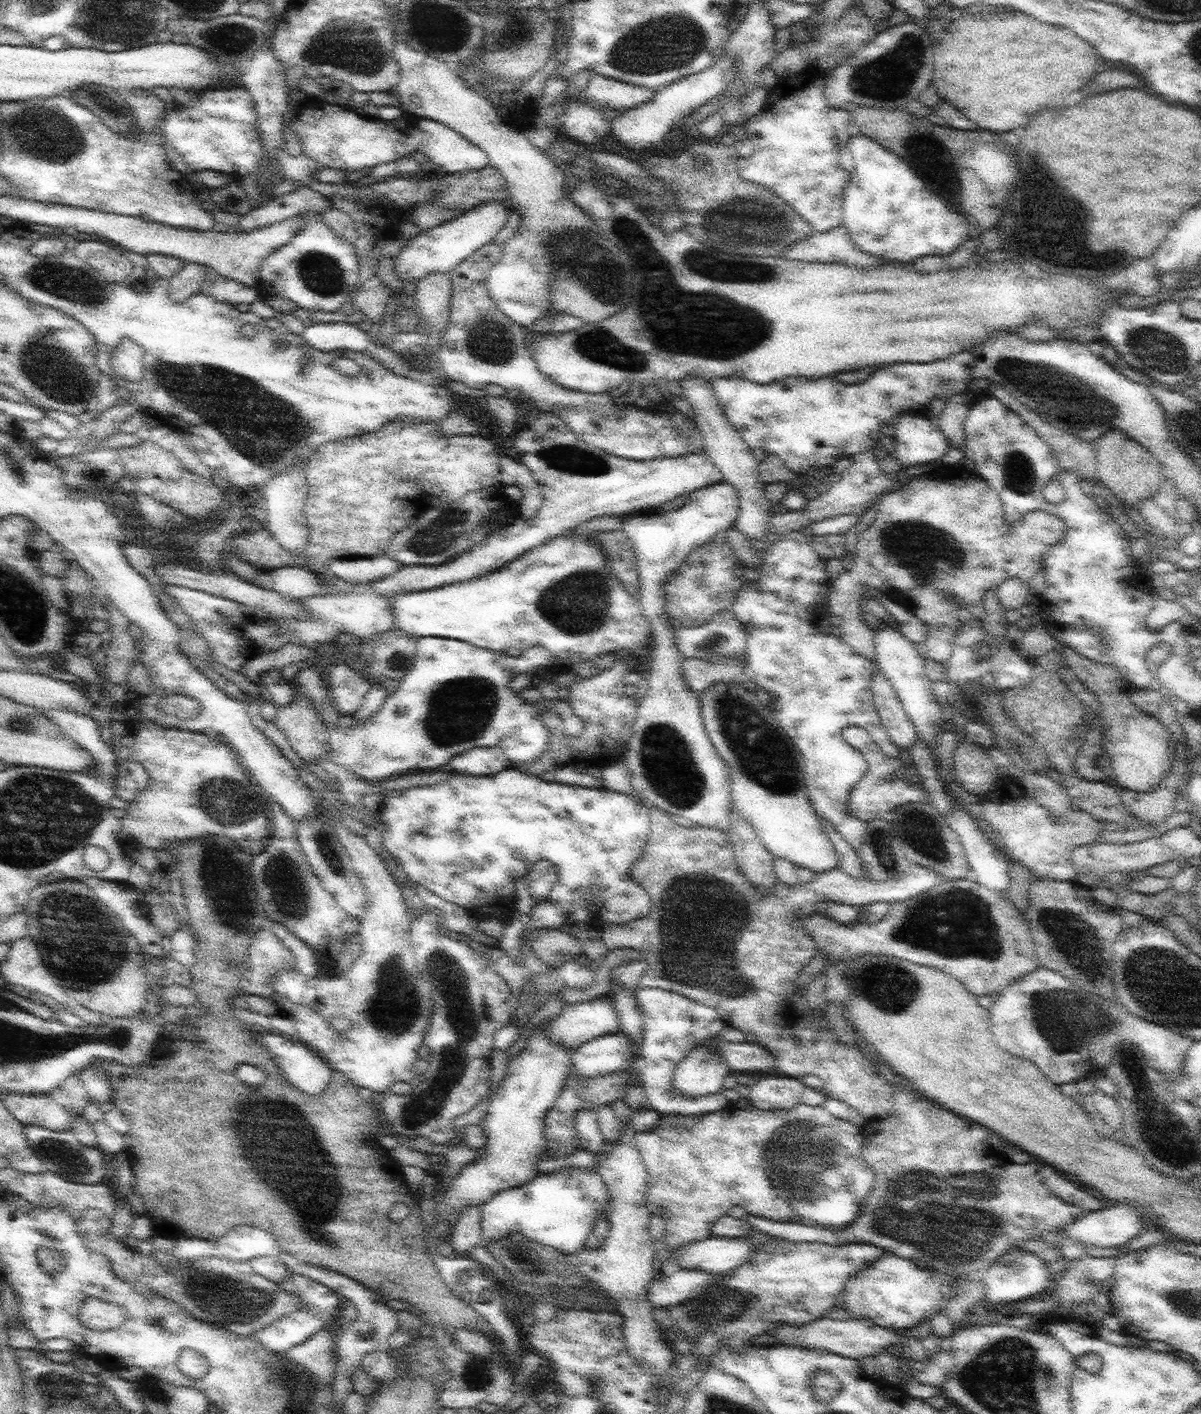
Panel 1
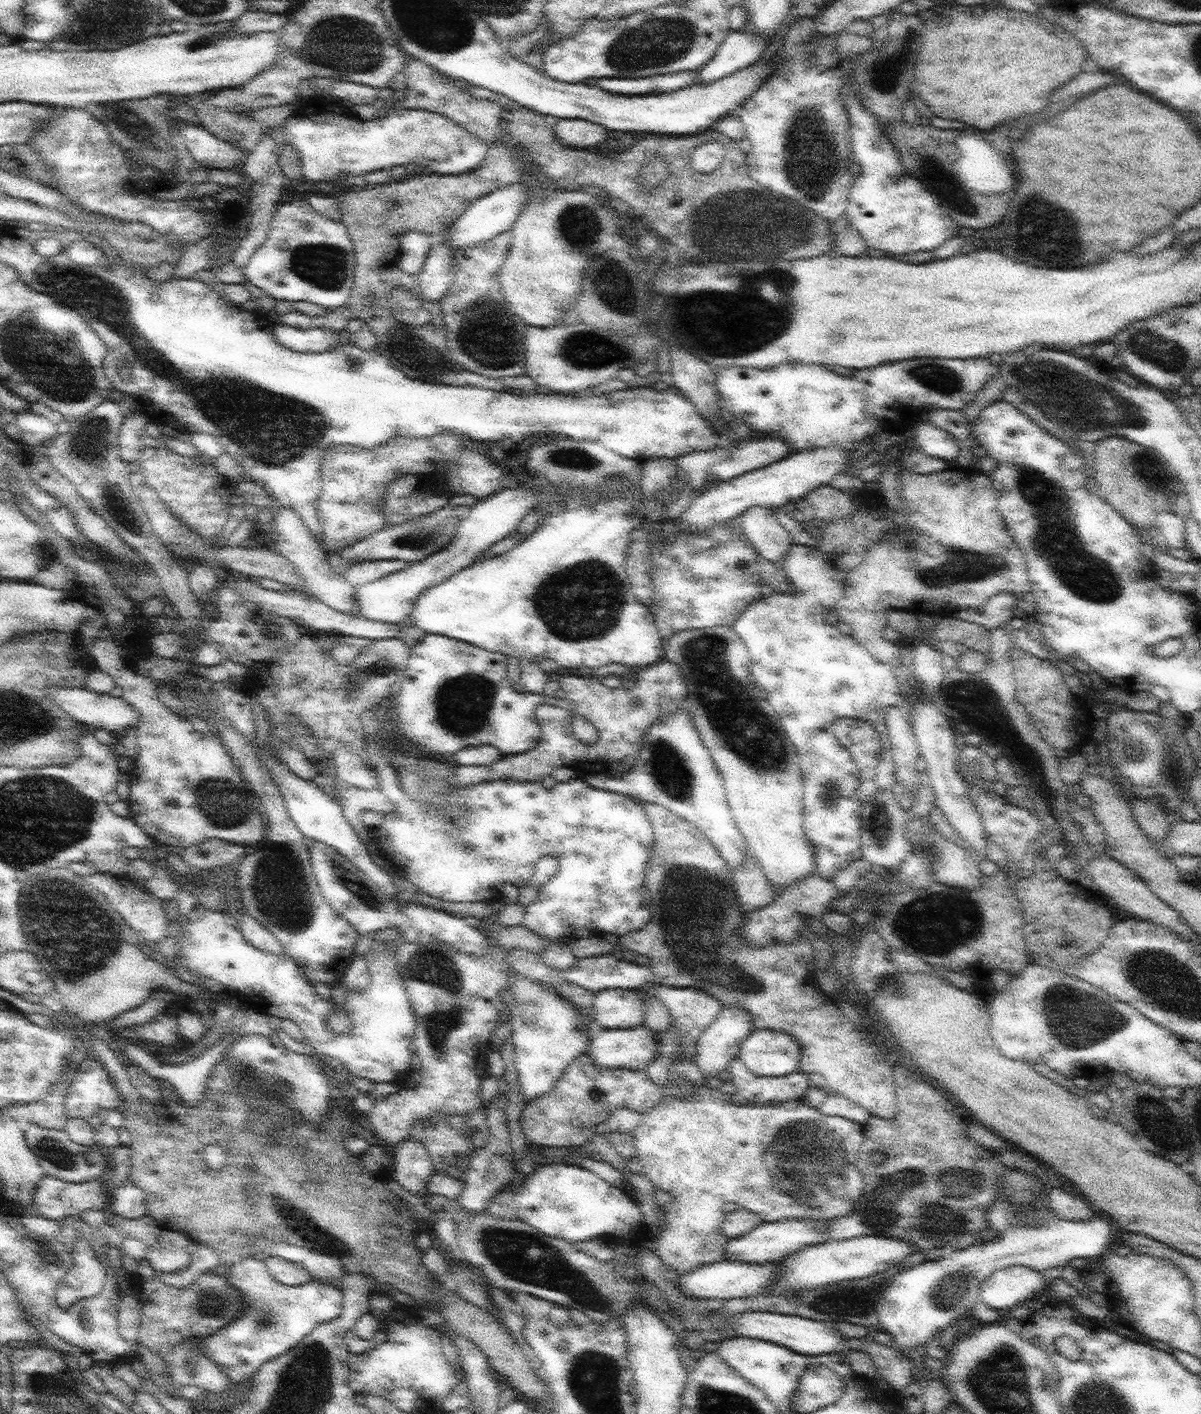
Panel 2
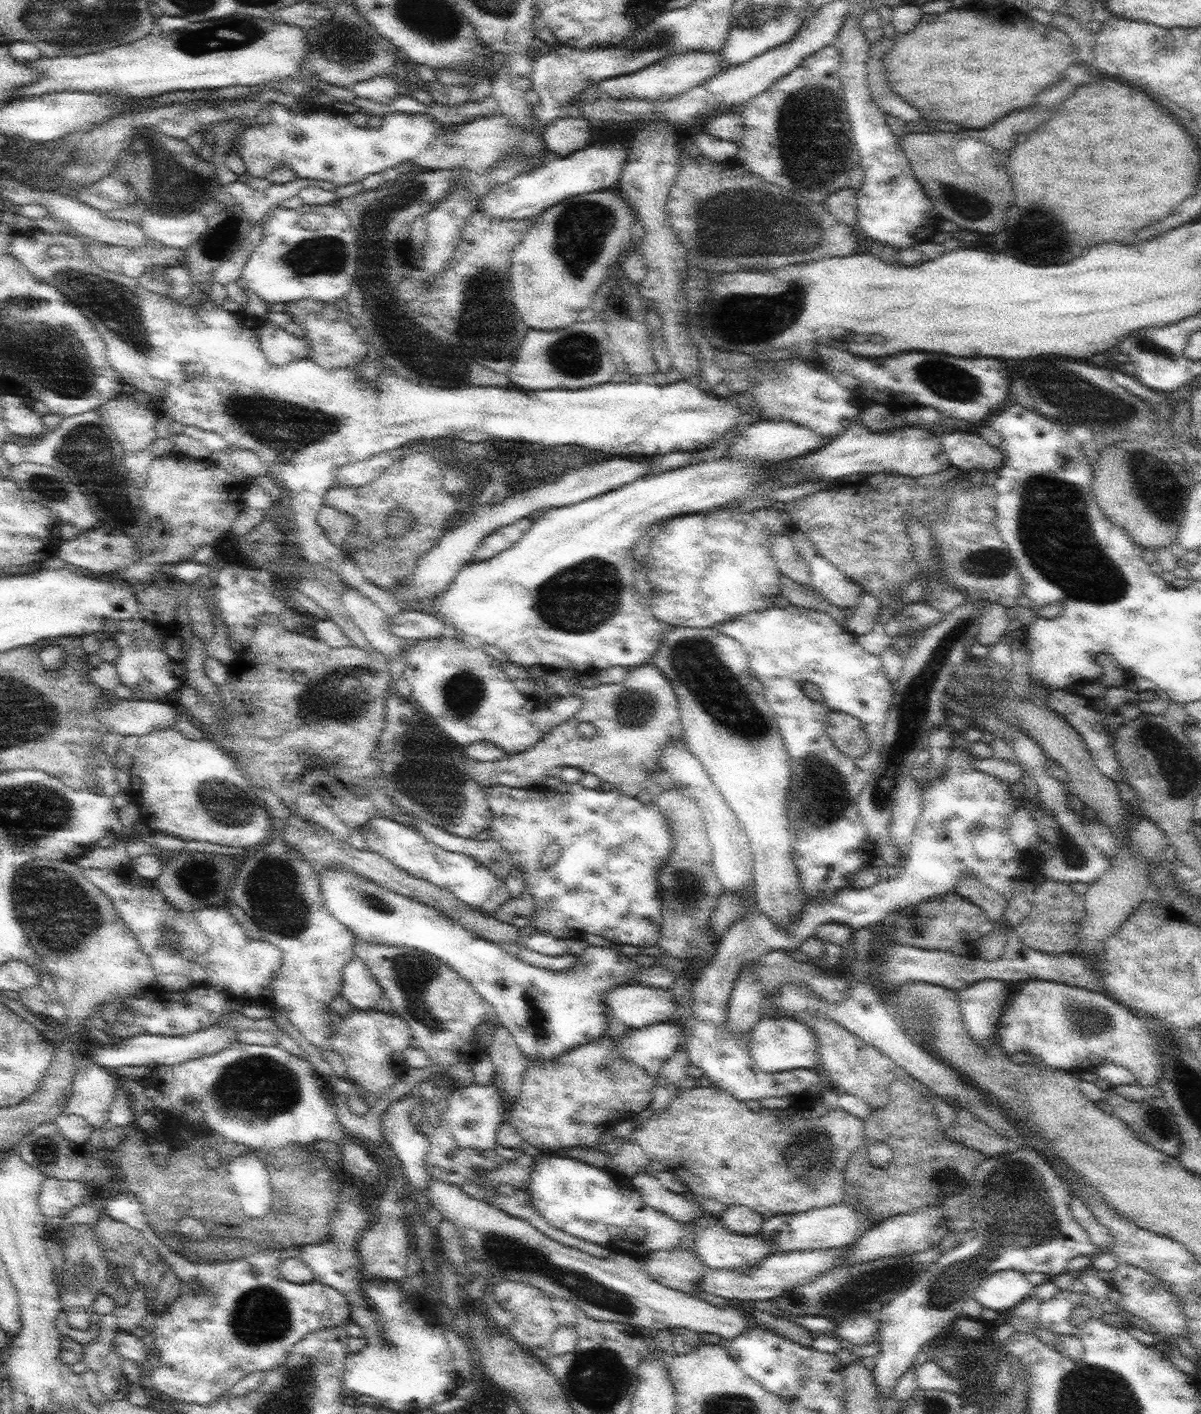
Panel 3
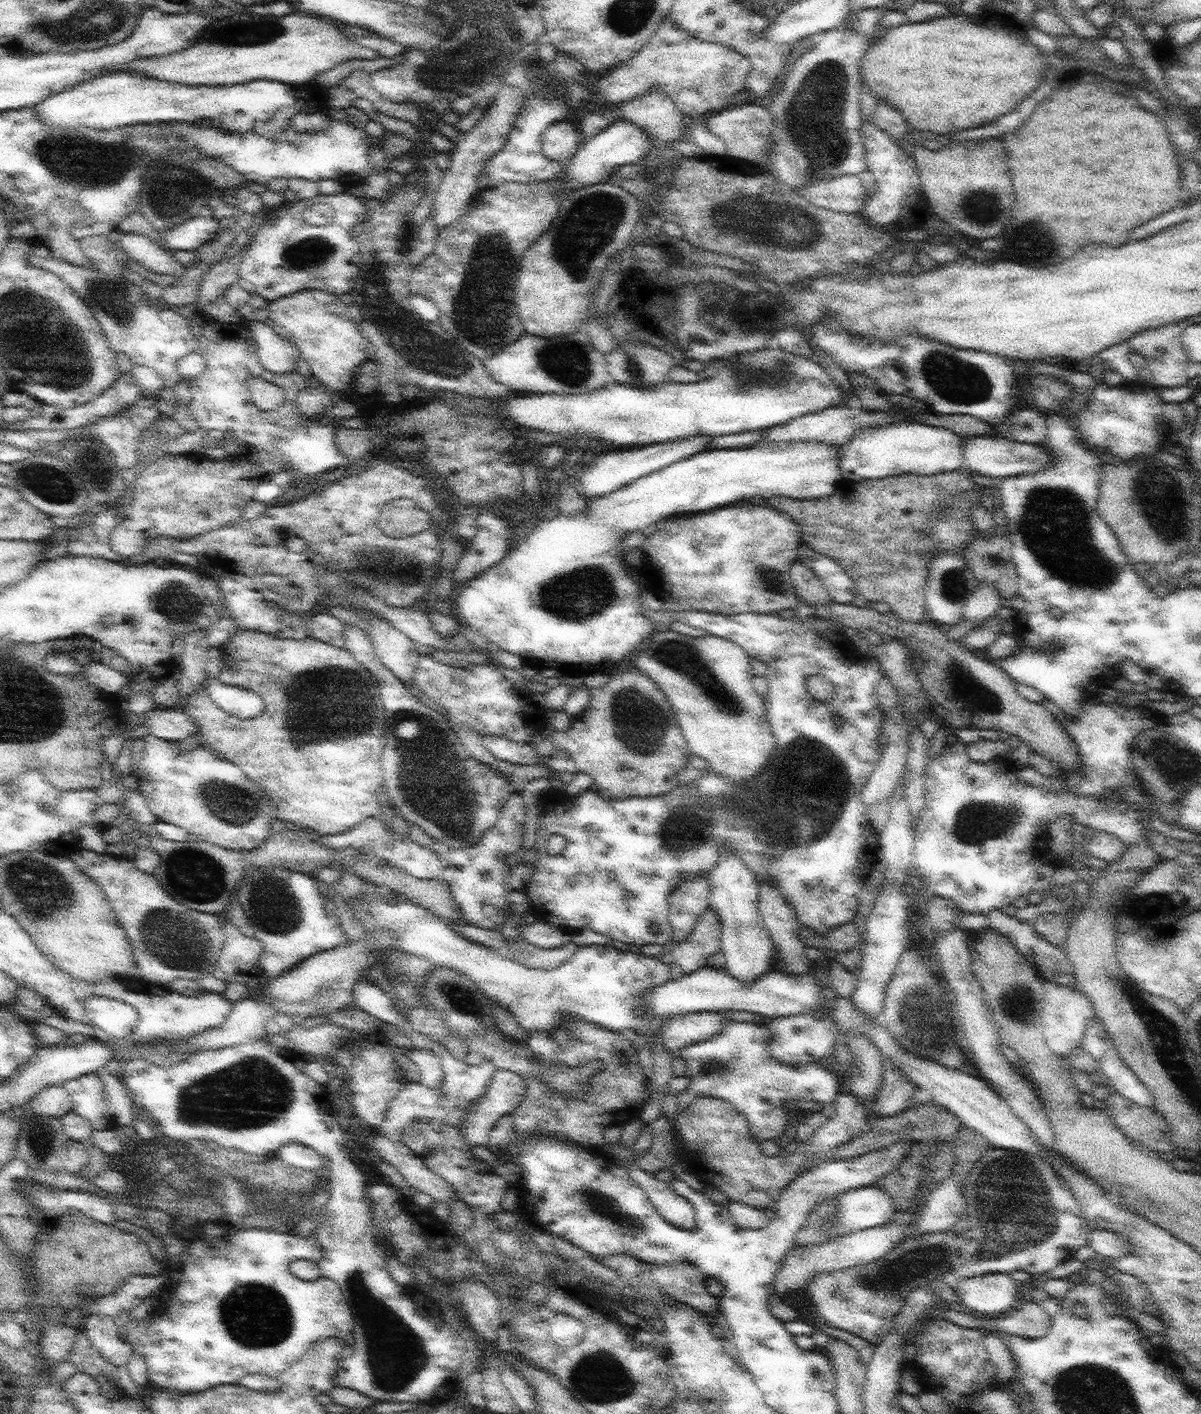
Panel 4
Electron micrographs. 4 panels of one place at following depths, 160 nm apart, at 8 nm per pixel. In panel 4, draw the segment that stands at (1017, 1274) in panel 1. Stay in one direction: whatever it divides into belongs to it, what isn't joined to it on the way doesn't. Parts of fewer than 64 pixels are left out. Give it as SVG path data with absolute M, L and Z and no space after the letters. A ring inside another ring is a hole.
M990 1273L965 1278L955 1285L961 1302L970 1310L982 1314L1010 1312L1019 1300L1022 1282L1012 1279L1009 1273Z

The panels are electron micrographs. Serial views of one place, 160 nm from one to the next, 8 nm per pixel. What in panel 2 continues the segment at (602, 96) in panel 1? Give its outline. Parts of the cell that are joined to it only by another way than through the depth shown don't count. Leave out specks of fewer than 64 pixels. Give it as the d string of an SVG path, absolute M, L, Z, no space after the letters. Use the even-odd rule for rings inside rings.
M685 70L672 74L659 74L646 78L597 78L597 85L607 93L624 97L644 97L671 93L697 82L698 70Z

